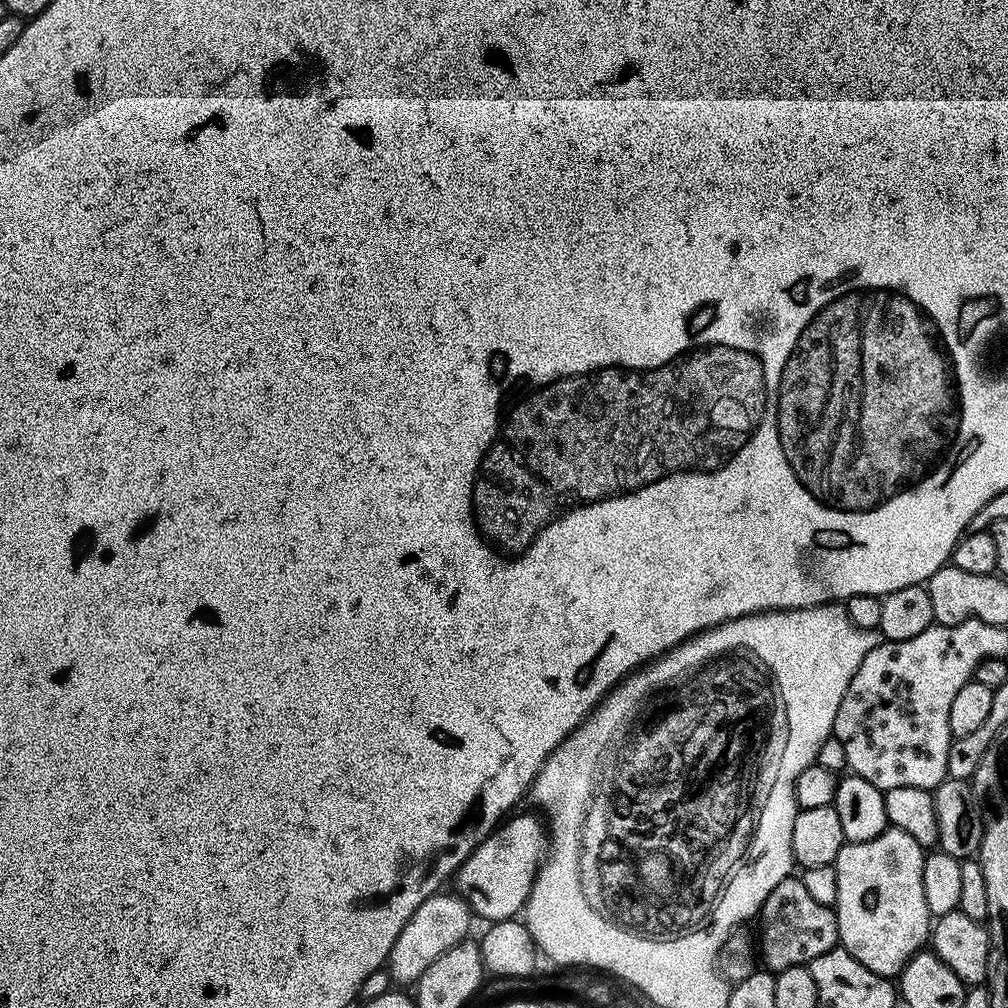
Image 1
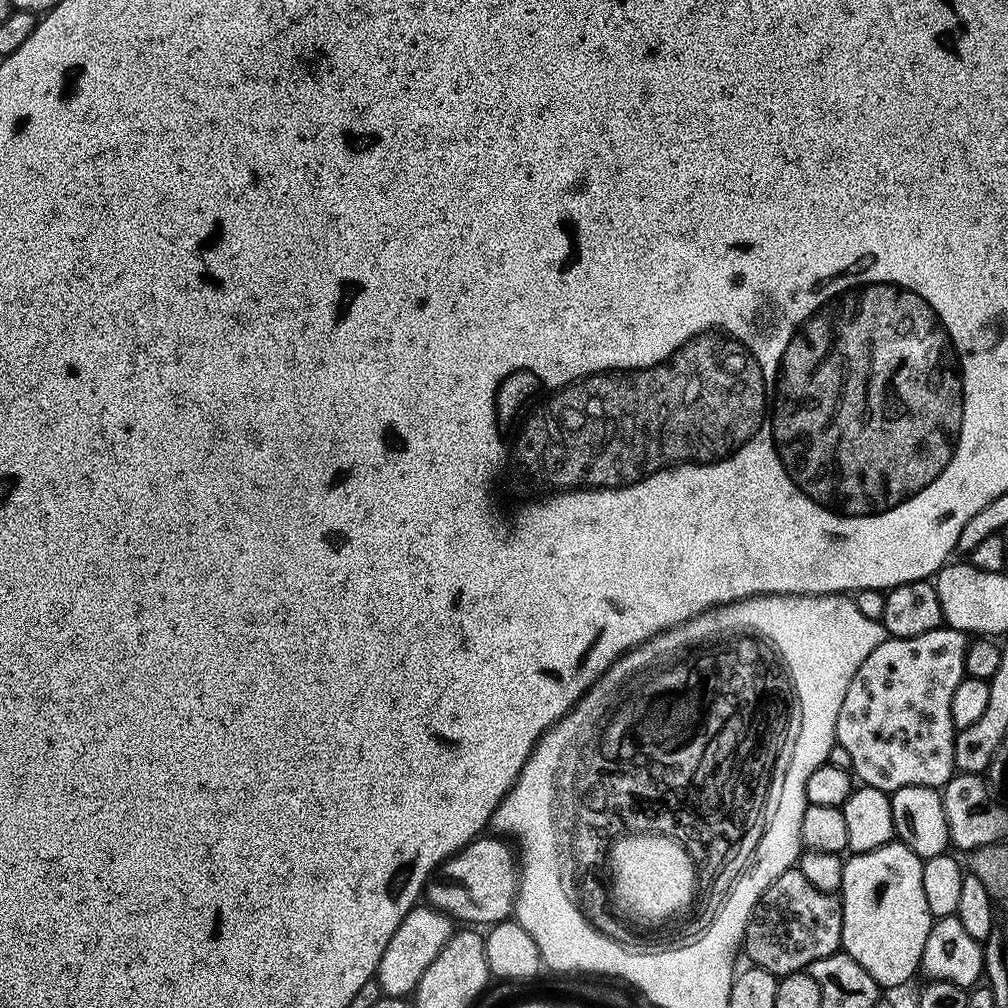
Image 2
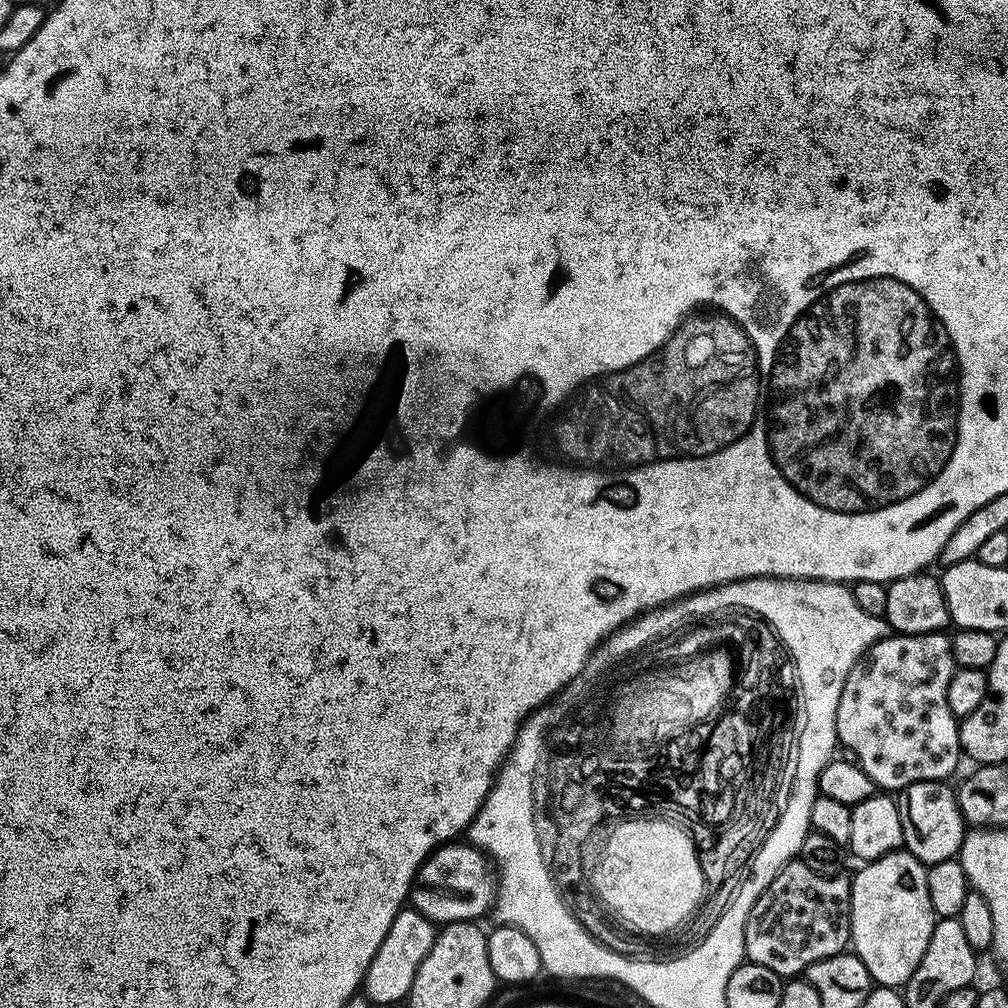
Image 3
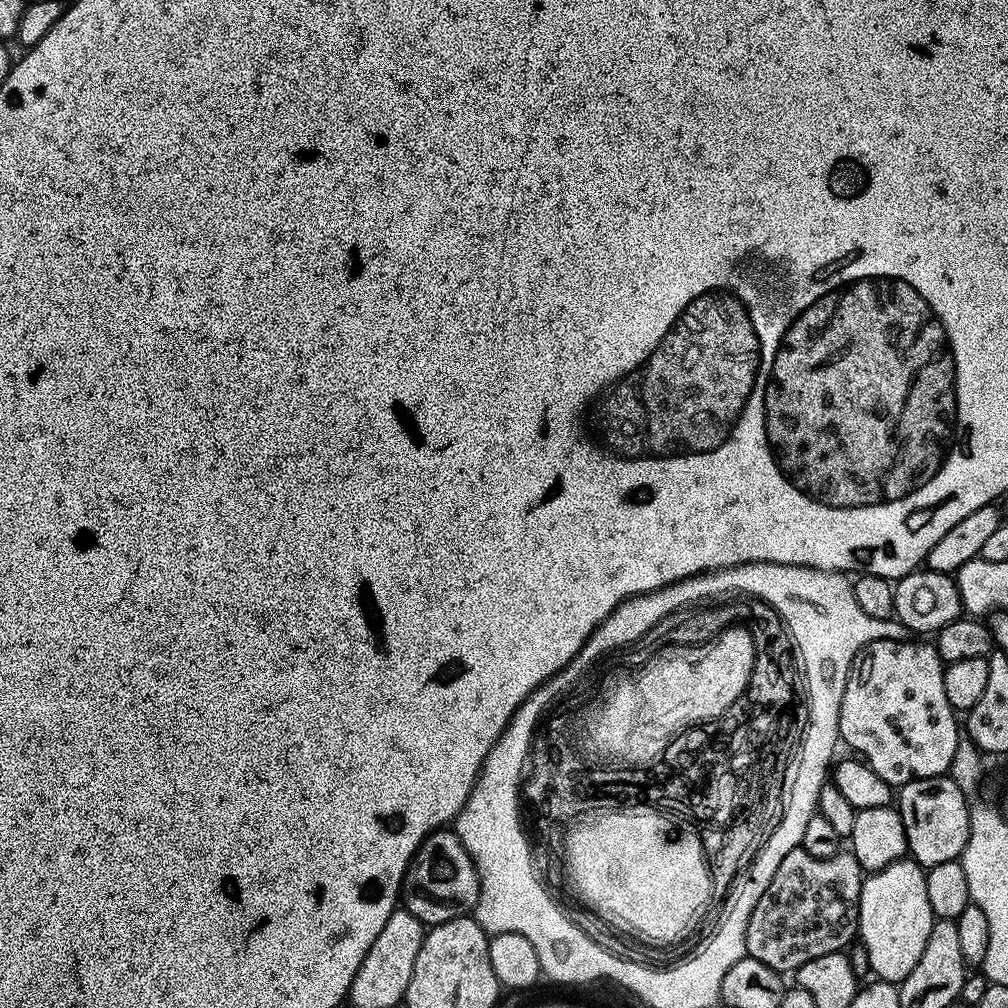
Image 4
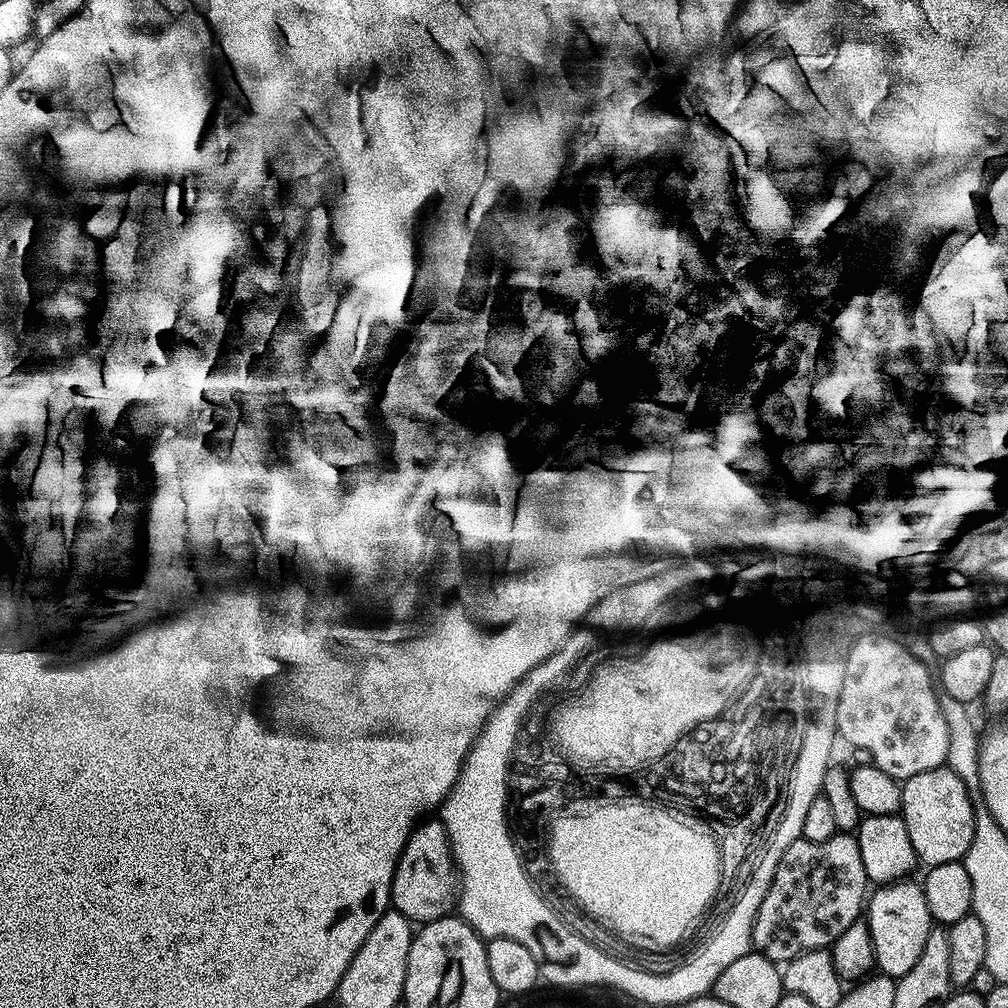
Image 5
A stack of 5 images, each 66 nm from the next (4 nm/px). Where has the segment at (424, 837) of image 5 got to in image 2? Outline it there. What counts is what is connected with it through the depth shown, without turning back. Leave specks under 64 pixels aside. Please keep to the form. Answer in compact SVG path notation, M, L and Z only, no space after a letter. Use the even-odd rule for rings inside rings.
M488 835L477 836L461 852L444 861L426 885L426 900L431 907L452 917L453 921L465 920L468 926L499 924L513 915L516 903L517 853L507 839Z

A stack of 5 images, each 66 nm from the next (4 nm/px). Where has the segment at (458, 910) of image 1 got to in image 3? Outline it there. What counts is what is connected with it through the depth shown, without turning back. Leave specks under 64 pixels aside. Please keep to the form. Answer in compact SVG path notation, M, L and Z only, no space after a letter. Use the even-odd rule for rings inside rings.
M408 906L399 912L364 975L362 992L373 1005L396 1004L399 1000L401 1003L407 997L414 974L418 974L418 966L422 966L422 958L426 958L426 954L430 954L430 946L434 946L437 931L437 925L415 908Z

